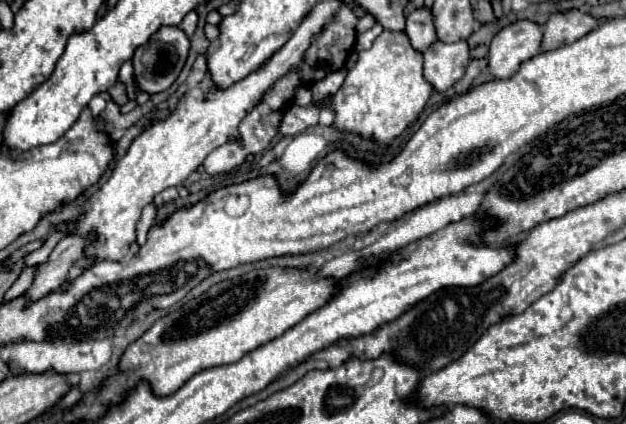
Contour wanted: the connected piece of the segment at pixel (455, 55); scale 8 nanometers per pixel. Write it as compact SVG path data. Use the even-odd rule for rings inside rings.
M436 40L430 48L424 50L424 76L428 82L432 82L434 90L444 92L462 78L468 60L470 48L466 40L450 44Z

